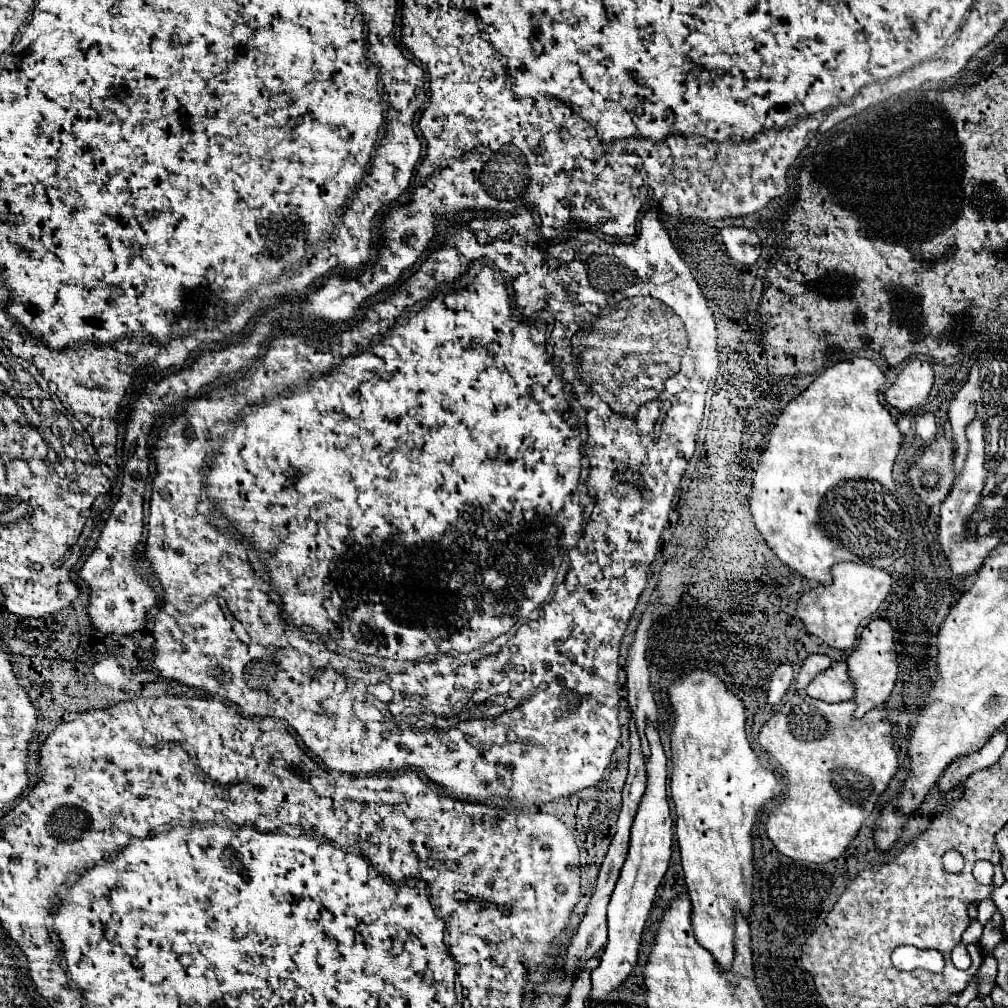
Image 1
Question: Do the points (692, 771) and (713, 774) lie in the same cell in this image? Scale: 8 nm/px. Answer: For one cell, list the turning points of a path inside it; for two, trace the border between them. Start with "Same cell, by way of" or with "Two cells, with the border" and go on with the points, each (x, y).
Same cell, by way of (702, 773)

